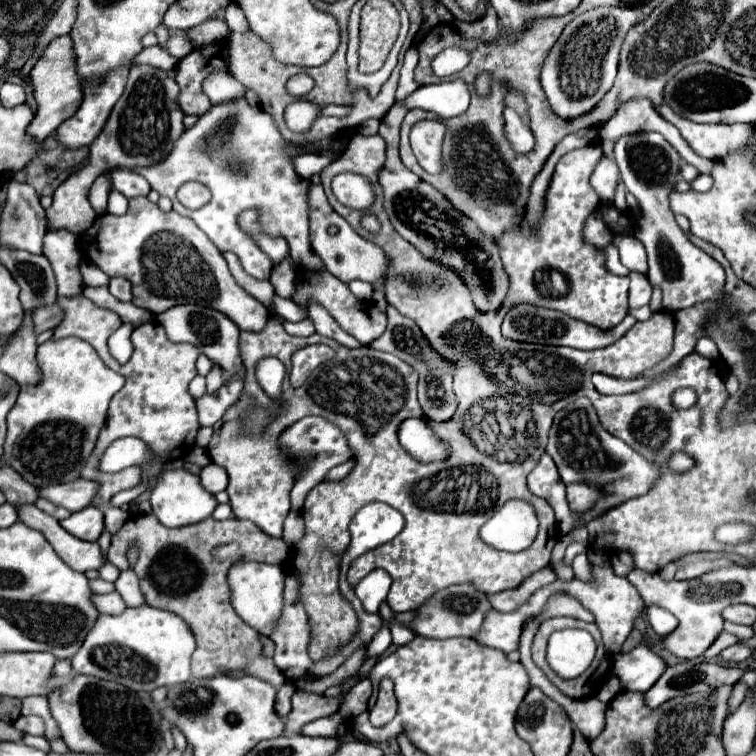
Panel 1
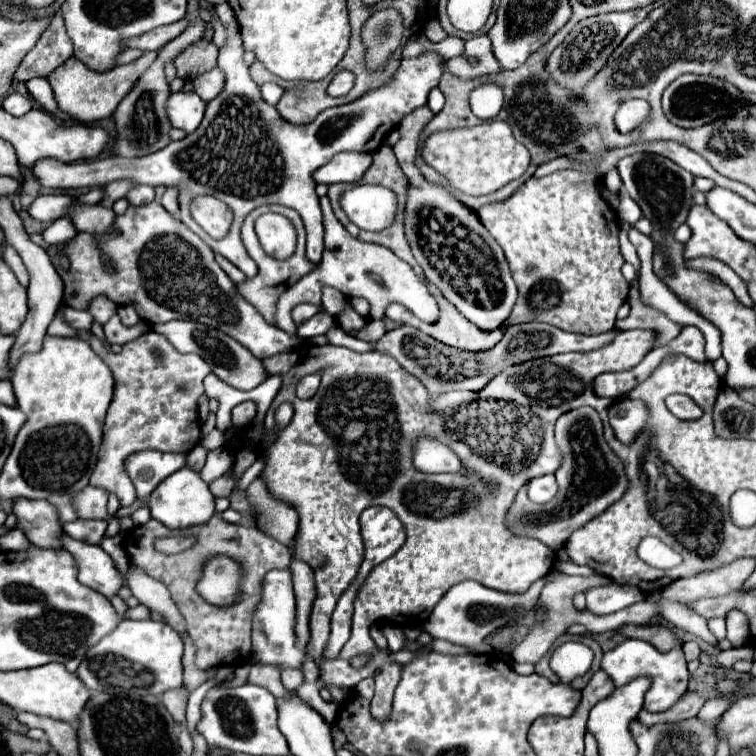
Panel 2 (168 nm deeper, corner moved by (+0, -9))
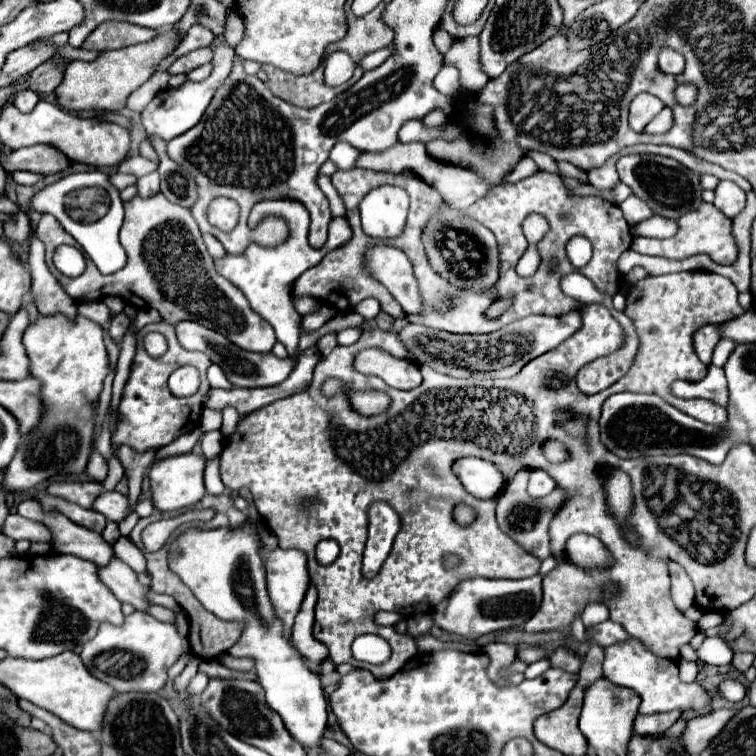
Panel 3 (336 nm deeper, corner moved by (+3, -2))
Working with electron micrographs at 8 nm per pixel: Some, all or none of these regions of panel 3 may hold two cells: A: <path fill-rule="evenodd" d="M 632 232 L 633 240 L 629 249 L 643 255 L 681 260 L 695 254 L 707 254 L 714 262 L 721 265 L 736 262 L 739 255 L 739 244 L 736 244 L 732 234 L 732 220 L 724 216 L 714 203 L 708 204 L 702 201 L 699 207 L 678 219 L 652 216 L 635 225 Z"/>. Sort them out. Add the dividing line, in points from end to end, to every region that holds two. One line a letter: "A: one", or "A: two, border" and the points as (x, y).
A: two, border (677, 219), (676, 232), (669, 237), (657, 238), (633, 235)

